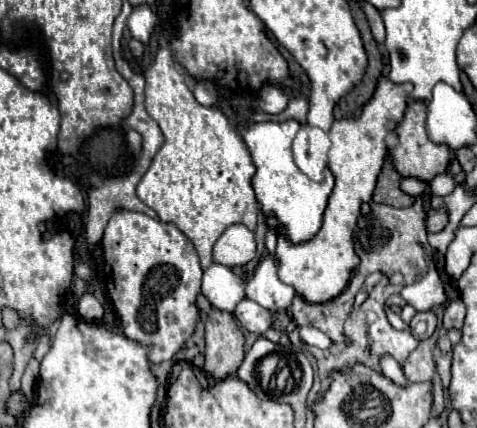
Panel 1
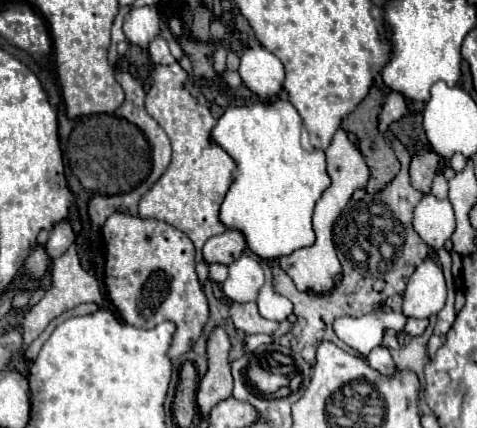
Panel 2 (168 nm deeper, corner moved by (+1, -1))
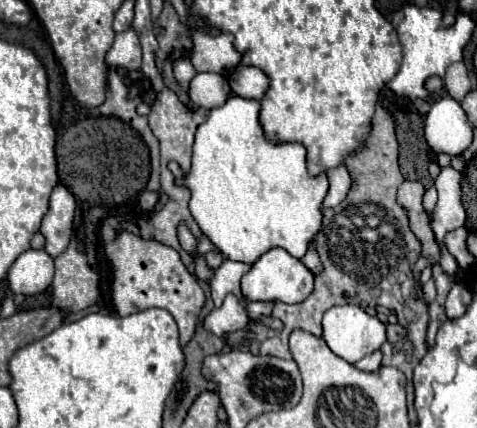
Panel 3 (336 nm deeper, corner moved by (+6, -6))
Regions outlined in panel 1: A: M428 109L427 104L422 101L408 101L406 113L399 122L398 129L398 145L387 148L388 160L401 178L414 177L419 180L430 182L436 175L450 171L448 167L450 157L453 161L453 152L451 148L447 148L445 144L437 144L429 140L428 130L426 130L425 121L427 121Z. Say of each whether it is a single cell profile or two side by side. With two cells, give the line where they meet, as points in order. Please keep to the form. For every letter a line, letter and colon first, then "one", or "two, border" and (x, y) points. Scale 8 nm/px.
A: one

